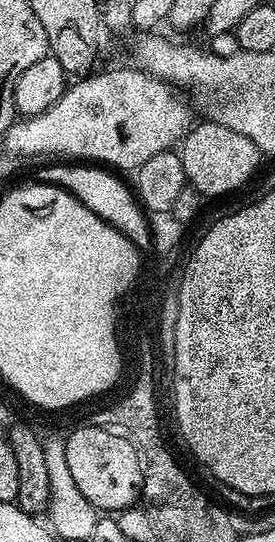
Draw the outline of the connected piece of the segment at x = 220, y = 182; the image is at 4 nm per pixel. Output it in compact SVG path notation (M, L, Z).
M201 120L194 125L179 143L179 153L183 160L185 181L206 199L217 198L237 190L257 170L259 151L255 144L238 132L225 128L221 123Z

